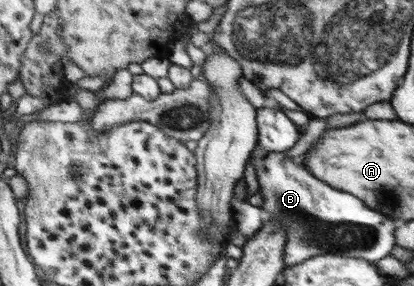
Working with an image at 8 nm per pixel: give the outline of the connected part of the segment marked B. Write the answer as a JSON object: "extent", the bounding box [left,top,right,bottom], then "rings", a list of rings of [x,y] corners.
{"extent":[251,149,397,268],"rings":[[[256,149],[251,164],[257,171],[258,192],[264,197],[260,207],[269,217],[267,221],[274,220],[285,229],[287,268],[330,253],[376,262],[391,255],[392,249],[397,247],[396,227],[390,217],[369,209],[350,193],[328,187],[325,181],[300,165],[298,160],[288,158],[284,152]]]}

